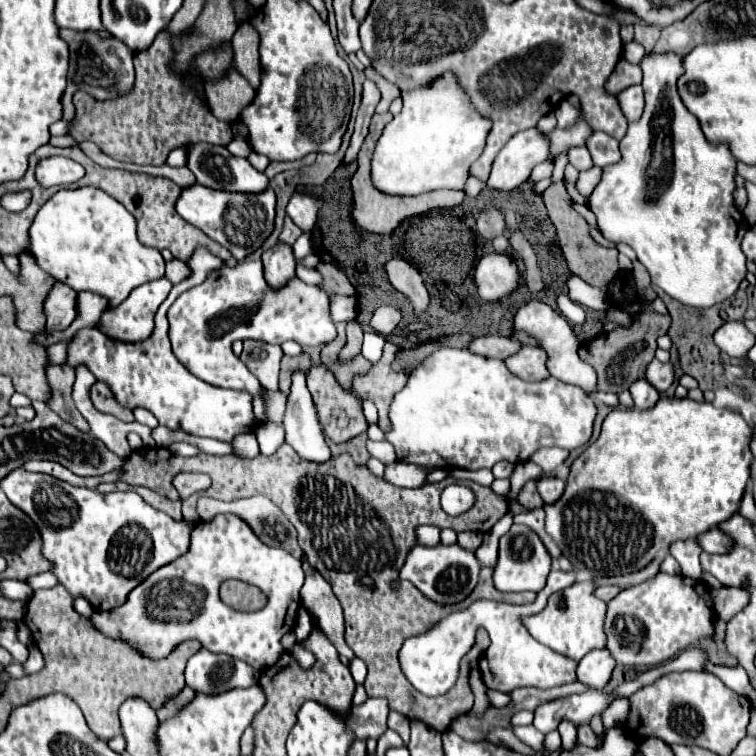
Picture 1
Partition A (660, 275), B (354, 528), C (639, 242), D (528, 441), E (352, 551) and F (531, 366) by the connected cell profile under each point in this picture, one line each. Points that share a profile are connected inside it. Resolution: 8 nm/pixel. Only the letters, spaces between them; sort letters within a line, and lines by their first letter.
A C
B E
D
F

